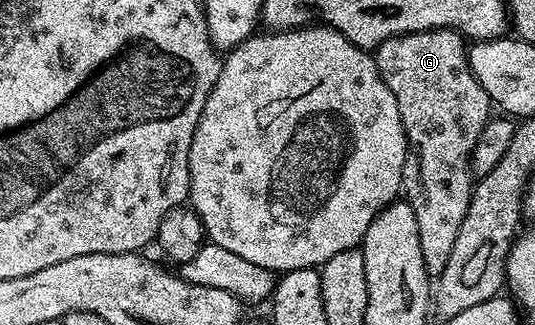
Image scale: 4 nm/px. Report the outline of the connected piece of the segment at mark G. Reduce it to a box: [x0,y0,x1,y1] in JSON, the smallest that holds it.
[372,29,492,279]

